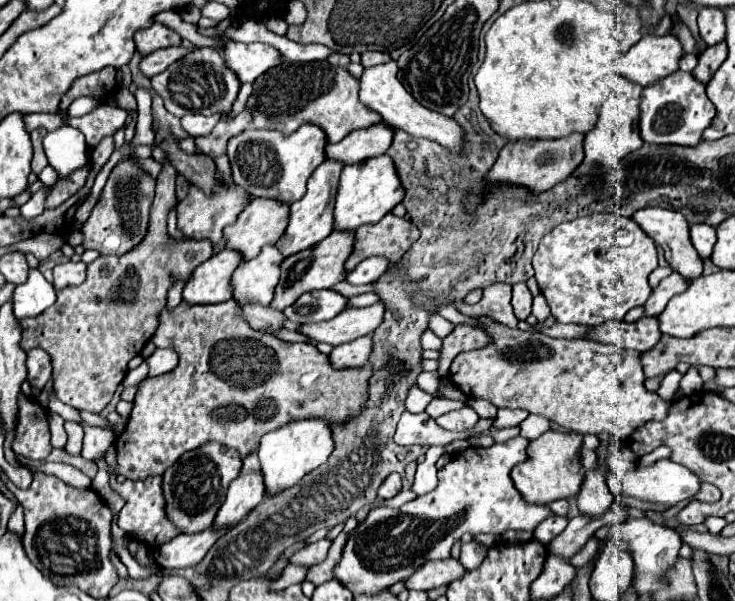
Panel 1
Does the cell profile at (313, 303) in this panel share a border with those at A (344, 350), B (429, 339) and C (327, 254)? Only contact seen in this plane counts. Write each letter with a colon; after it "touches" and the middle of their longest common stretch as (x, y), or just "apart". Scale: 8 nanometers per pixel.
A: apart
B: apart
C: touches (305, 293)

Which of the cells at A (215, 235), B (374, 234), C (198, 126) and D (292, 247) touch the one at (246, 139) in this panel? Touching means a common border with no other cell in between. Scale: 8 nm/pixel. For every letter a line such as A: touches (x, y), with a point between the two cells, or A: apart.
A: touches (242, 187)
B: apart
C: apart
D: touches (306, 183)

